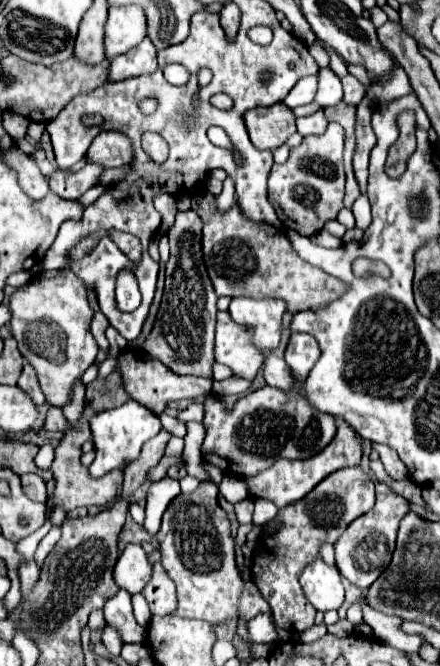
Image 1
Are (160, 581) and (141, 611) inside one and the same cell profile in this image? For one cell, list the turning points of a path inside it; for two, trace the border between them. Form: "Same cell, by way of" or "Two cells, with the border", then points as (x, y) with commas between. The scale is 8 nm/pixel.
Two cells, with the border (141, 593), (146, 598), (146, 601), (148, 602), (148, 607), (150, 608), (151, 614), (153, 616)

